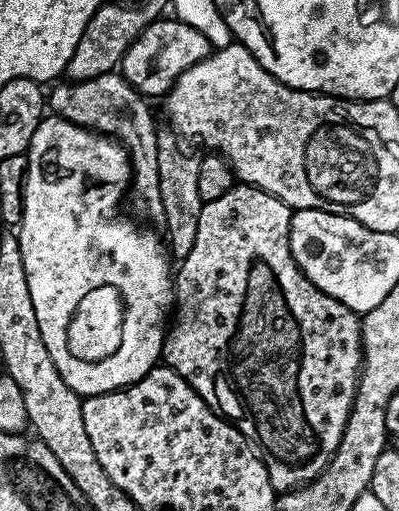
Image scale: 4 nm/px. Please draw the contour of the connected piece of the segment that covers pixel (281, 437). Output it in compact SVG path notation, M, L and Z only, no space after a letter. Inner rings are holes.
M240 182L234 183L232 188L229 188L214 200L206 200L201 205L201 213L199 214L199 230L195 230L195 242L191 245L191 254L187 254L180 261L181 269L176 269L175 272L175 316L177 312L177 321L172 321L171 327L168 329L165 337L165 345L161 348L161 354L164 363L185 379L187 383L207 402L207 406L212 408L214 412L221 413L230 424L234 424L243 435L249 439L249 443L263 450L260 453L260 458L267 466L267 474L271 478L271 486L278 493L288 492L290 488L299 488L303 484L311 483L320 472L331 462L331 458L335 454L335 450L339 446L339 442L343 438L343 430L347 426L347 418L353 409L353 399L357 393L357 377L361 374L361 322L358 313L351 311L347 306L343 306L335 298L331 298L327 294L323 294L323 290L319 290L311 281L303 274L303 270L295 262L295 258L291 254L291 246L289 245L289 231L291 230L291 218L293 217L294 209L288 208L279 198L275 198L271 194L267 194L263 190L253 188L249 184Z

